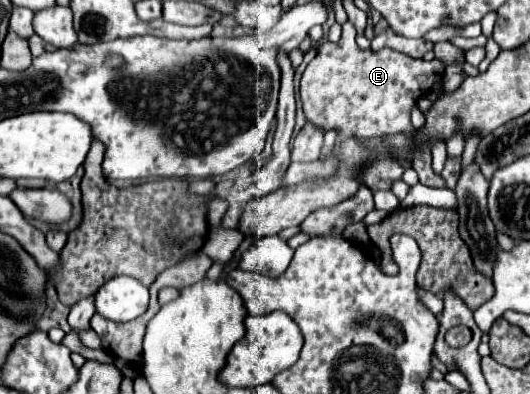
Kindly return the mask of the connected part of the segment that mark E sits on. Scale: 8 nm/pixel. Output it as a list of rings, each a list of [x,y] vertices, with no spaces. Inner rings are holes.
[[[346,22],[342,26],[340,42],[322,44],[316,58],[306,66],[300,80],[306,120],[324,128],[324,132],[336,128],[340,140],[348,136],[372,138],[398,132],[414,136],[416,130],[410,122],[410,108],[430,90],[434,80],[442,78],[444,64],[440,60],[426,62],[394,50],[362,52],[354,38],[356,30]]]

